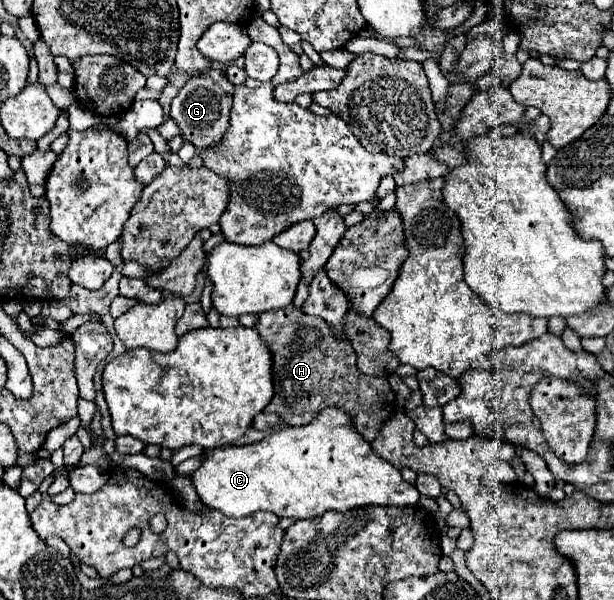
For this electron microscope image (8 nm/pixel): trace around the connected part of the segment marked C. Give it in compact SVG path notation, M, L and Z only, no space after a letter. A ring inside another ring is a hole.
M332 407L328 411L320 411L320 415L304 427L284 427L258 443L240 447L228 445L206 451L202 465L190 475L190 479L200 501L228 517L246 517L256 511L268 511L278 517L312 519L324 515L326 511L348 511L364 505L404 507L418 503L416 487L406 483L396 467L376 457L370 443L364 443L364 439L356 435L356 429L344 411L336 411Z

